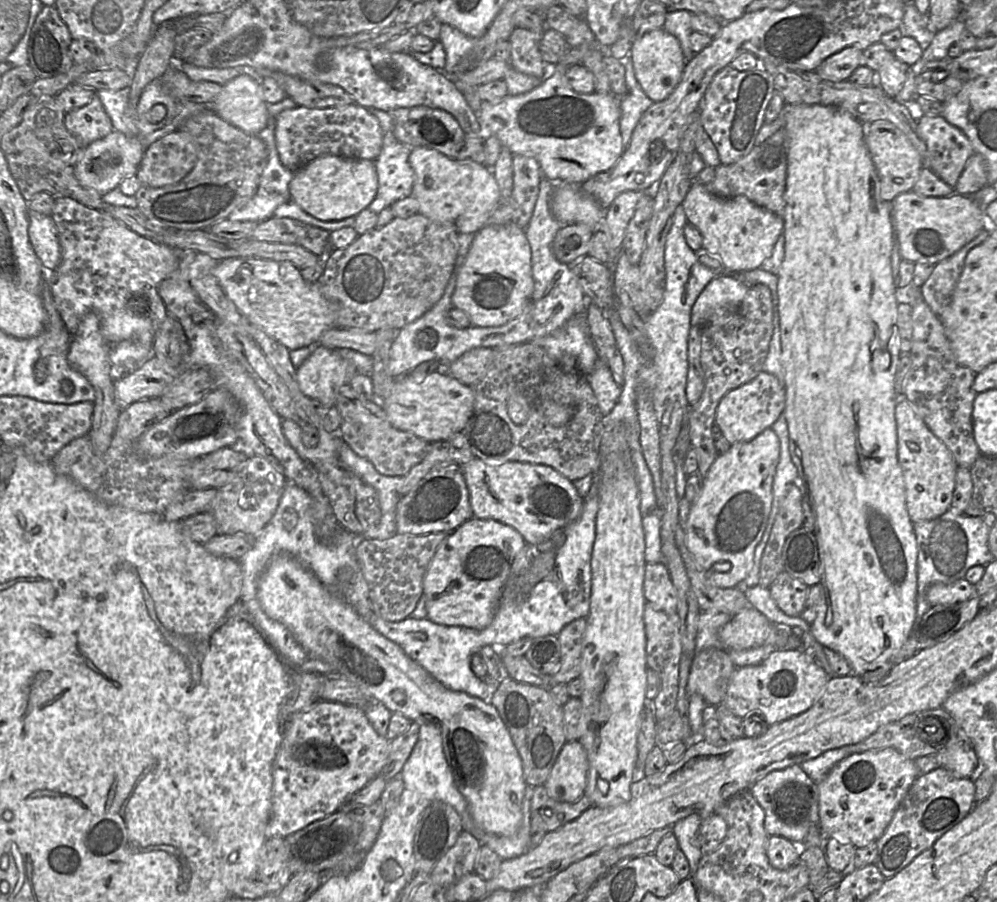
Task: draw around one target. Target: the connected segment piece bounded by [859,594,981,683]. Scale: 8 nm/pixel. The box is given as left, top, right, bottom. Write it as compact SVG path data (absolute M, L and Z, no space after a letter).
M974 594L971 598L964 602L929 607L928 610L926 610L917 618L906 642L895 655L895 657L885 664L881 664L874 669L869 669L863 672L861 675L859 675L860 679L866 683L877 681L884 677L890 671L893 665L911 658L920 651L948 639L976 617L976 615L979 613L980 598L980 596Z

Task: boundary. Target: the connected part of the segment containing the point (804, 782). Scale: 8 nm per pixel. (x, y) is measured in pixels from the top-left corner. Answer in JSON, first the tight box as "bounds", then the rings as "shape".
{"bounds":[749,765,819,846],"shape":[[[800,765],[770,772],[749,789],[765,813],[764,827],[770,836],[780,836],[802,846],[809,828],[819,825],[818,785]]]}

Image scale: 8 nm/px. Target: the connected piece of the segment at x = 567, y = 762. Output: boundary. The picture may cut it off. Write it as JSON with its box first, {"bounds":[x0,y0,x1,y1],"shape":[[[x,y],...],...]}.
{"bounds":[543,741,589,802],"shape":[[[568,741],[562,747],[548,779],[543,784],[550,798],[558,802],[575,802],[585,791],[589,770],[582,744]]]}

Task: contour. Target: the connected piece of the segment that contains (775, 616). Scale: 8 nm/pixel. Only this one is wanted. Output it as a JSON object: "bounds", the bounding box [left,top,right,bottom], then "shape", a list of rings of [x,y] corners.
{"bounds":[745,584,824,648],"shape":[[[758,584],[745,589],[748,606],[751,606],[765,615],[774,624],[786,625],[789,628],[798,627],[803,631],[801,639],[802,648],[824,648],[815,641],[810,633],[810,625],[801,616],[788,616],[783,613],[770,596],[769,589]]]}

